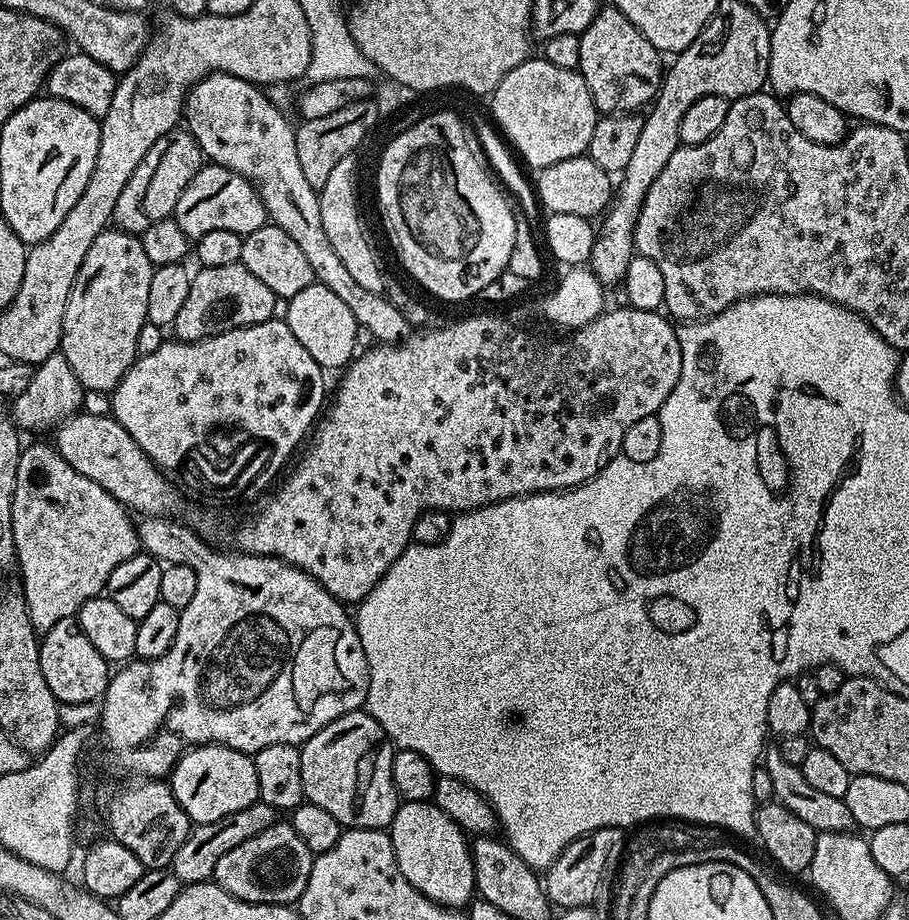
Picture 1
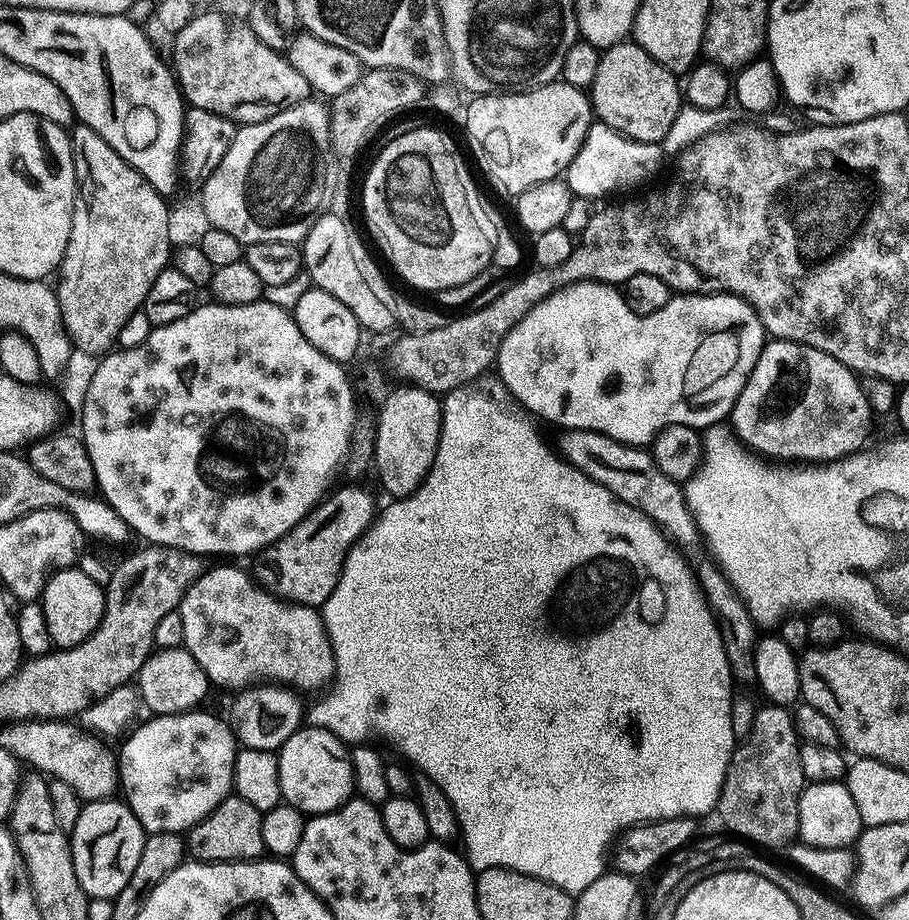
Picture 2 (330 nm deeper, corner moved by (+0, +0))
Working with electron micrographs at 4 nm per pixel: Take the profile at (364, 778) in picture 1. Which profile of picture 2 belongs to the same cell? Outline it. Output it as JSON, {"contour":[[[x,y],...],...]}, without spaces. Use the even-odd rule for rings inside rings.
{"contour":[[[309,726],[297,728],[278,749],[278,782],[283,803],[292,804],[299,812],[319,814],[341,808],[354,792],[352,759],[345,741],[330,730]]]}

